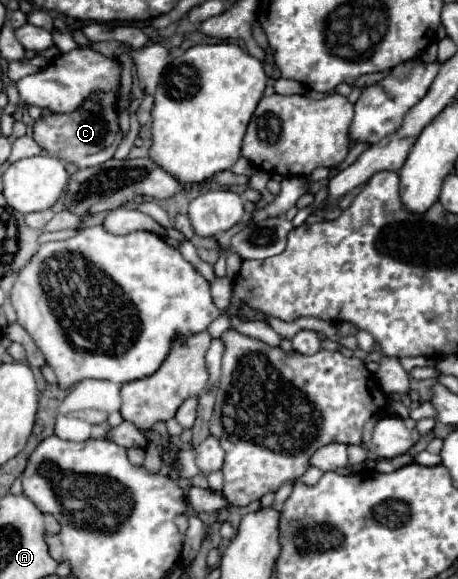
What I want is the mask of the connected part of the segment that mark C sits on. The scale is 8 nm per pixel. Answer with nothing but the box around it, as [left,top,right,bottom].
[34,94,122,166]

